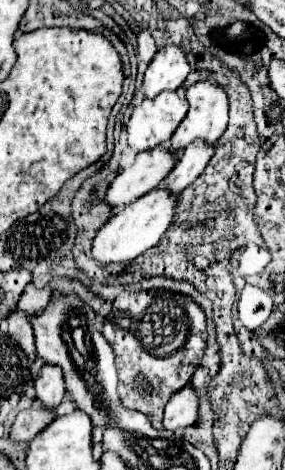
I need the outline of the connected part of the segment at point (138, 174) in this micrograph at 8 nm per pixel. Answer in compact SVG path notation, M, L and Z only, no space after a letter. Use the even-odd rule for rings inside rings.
M163 146L139 152L135 162L123 168L109 184L105 202L117 210L125 208L127 204L157 188L161 180L173 170L173 166L175 160L173 156L169 156L169 152L165 152Z

